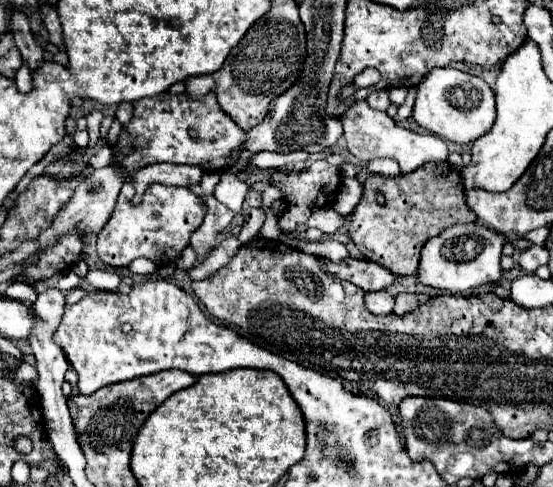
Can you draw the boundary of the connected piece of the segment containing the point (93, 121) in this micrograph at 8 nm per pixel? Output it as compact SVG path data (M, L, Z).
M91 110L89 114L85 114L85 118L87 118L87 130L89 130L89 146L95 146L99 140L99 126L103 120L103 112Z

